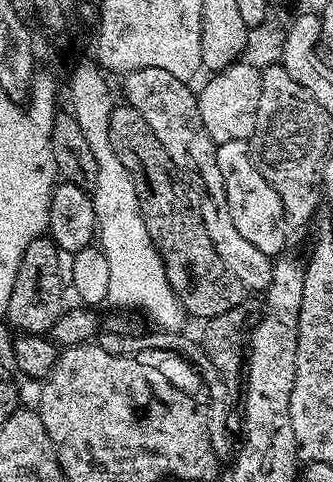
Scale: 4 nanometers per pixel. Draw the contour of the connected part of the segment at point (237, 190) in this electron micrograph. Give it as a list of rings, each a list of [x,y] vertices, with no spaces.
[[[232,141],[217,145],[217,166],[219,175],[223,175],[227,211],[231,215],[231,223],[235,223],[239,235],[243,235],[243,239],[247,239],[247,243],[259,247],[259,251],[263,251],[263,255],[267,255],[270,259],[284,254],[287,226],[283,215],[283,203],[275,191],[275,187],[271,187],[271,183],[267,183],[267,179],[263,179],[263,175],[257,169],[250,142]]]

